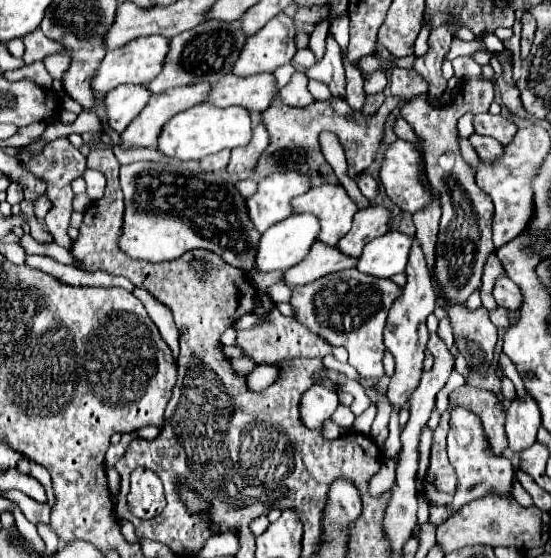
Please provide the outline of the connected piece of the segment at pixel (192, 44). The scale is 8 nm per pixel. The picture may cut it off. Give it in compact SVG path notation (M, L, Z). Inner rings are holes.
M211 19L205 21L189 31L183 31L181 35L175 35L171 39L171 49L165 59L165 67L157 79L149 83L149 89L153 93L161 93L169 87L179 87L179 85L189 85L189 83L217 83L221 77L233 71L233 63L237 61L237 55L241 53L241 47L245 45L247 35L241 29L241 21L219 21Z

